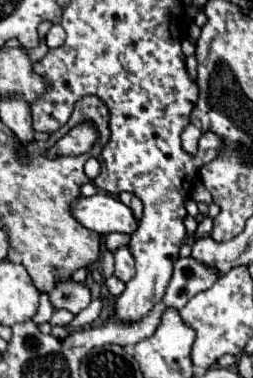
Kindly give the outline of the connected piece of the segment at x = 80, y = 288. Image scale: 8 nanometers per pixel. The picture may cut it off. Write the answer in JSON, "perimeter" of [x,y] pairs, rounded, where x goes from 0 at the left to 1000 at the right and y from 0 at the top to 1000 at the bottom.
{"perimeter":[[[281,738],[257,749],[225,749],[225,759],[194,775],[194,786],[202,786],[202,802],[217,817],[249,812],[296,833],[360,802],[360,780],[352,780],[344,754],[336,749],[289,749]]]}

